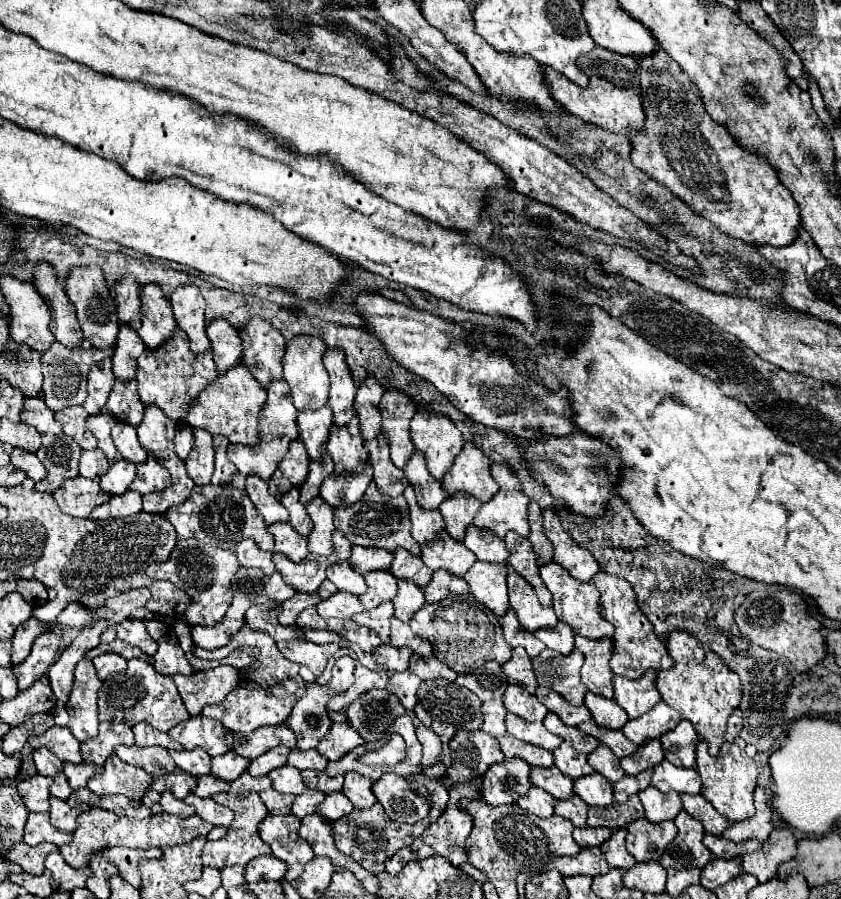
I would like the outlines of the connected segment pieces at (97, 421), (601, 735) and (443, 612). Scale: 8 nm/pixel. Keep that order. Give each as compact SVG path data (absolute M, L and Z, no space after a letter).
M97 414L97 416L89 416L87 418L87 428L97 438L99 448L105 452L105 456L111 462L117 462L119 454L117 454L117 448L115 448L113 440L111 440L113 424L117 424L117 420L113 416L109 416L109 414Z
M593 720L579 724L577 728L581 728L581 732L595 736L597 740L601 740L605 746L609 746L617 758L625 758L631 756L633 752L637 752L639 746L635 746L633 742L629 742L621 730L609 730L609 728L601 728L597 724L593 724Z
M473 596L447 598L439 604L425 604L413 616L413 620L409 620L409 626L419 636L429 638L435 658L447 664L457 674L473 672L487 660L497 660L499 664L505 664L511 656L511 648L505 646L505 640L501 636L499 620L495 620L489 610L483 610L483 606Z

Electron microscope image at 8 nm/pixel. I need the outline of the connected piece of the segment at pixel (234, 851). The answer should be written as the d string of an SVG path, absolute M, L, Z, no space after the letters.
M223 792L223 794L217 794L213 796L213 800L217 804L223 804L223 806L229 806L235 814L233 822L229 824L229 832L227 836L220 840L211 841L208 840L203 848L203 866L213 866L213 868L225 868L225 866L245 866L249 860L257 858L257 856L263 856L263 854L271 854L271 848L259 838L259 832L257 832L257 824L263 820L263 816L267 816L267 808L265 804L261 802L259 794L255 792L249 792L249 794L241 794L241 796L235 796L235 794L229 794L229 792Z

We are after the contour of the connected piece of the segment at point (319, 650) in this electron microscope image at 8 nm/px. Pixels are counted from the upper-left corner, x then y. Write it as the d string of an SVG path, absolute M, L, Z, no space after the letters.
M289 640L289 642L281 642L277 644L277 648L281 650L281 654L285 658L289 658L291 662L297 662L301 666L307 666L315 676L319 676L327 664L327 660L331 656L335 656L335 652L339 650L337 644L309 644L303 640Z

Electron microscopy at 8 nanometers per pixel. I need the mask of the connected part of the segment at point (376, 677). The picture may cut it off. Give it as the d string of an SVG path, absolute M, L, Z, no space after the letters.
M357 664L357 668L355 668L355 684L353 684L345 694L337 696L337 704L343 704L343 708L345 708L345 706L351 704L359 694L369 692L369 690L373 690L373 688L385 688L388 680L389 676L386 673L369 670L369 668L365 668L365 666Z

